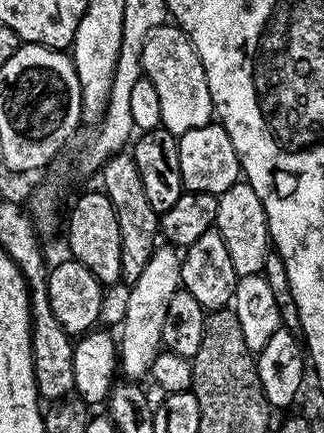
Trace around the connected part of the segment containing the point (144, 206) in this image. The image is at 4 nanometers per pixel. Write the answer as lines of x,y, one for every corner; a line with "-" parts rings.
118,153
100,164
100,190
105,192
115,209
115,221
119,221
119,265
121,282
132,285
139,281
151,253
159,245
159,212
151,209
147,193
143,189
143,177
139,177
139,165
135,165
132,154

